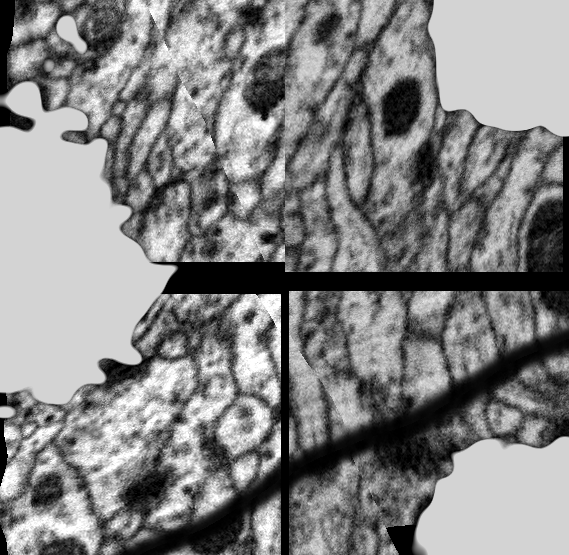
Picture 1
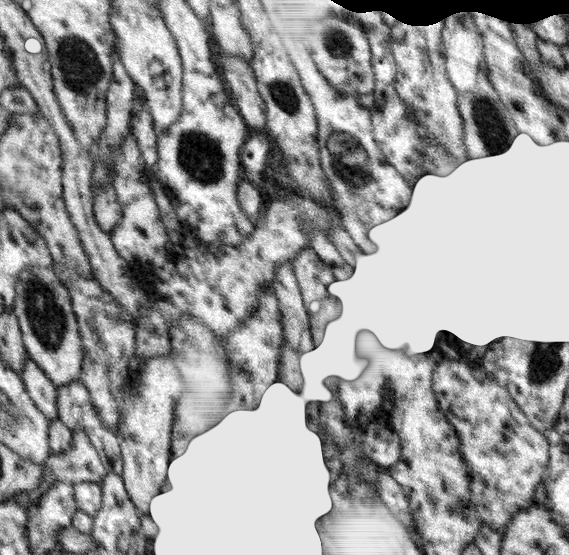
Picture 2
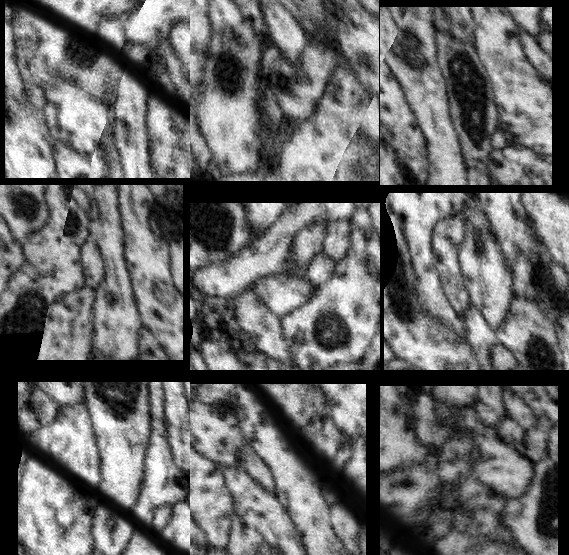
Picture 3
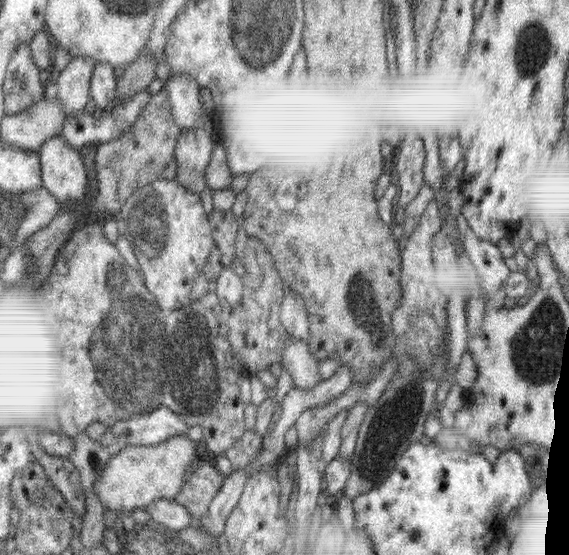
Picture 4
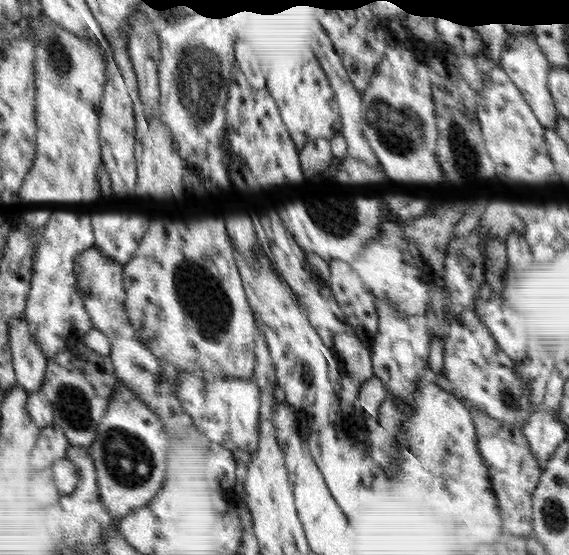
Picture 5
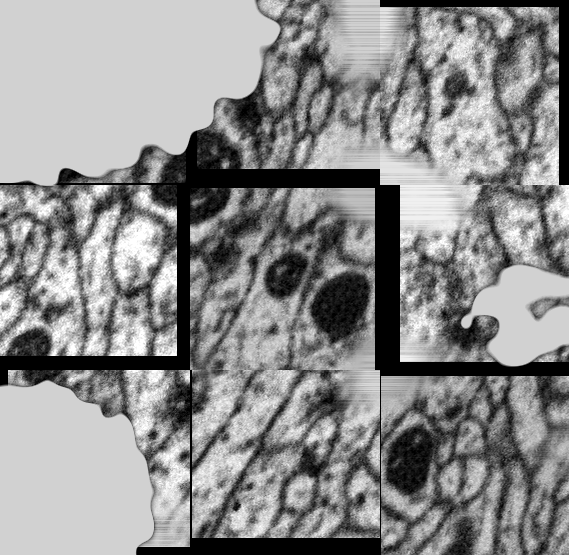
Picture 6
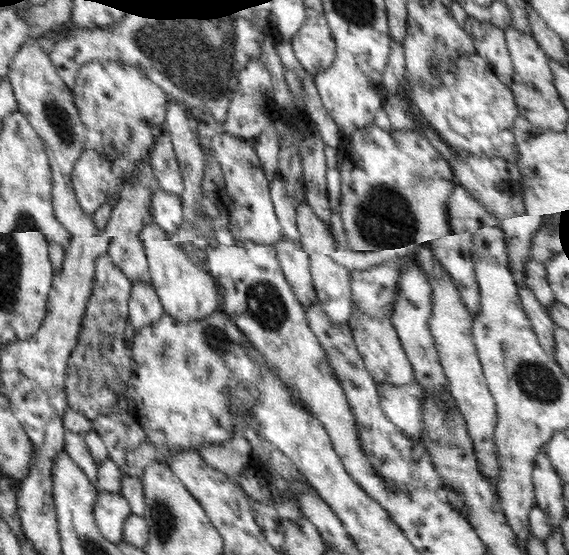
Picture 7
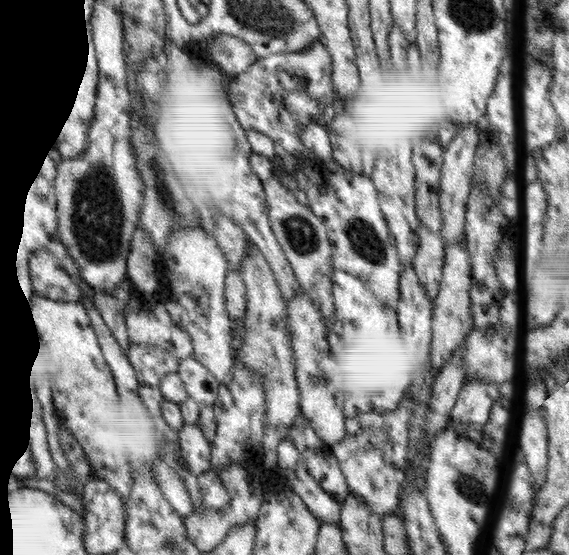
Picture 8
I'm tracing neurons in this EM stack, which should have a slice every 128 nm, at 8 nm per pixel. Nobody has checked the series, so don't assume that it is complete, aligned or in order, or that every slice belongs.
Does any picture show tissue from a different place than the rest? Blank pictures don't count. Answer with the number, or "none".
4

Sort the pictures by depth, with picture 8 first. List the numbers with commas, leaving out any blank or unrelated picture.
8, 7, 6, 5, 3, 2, 1

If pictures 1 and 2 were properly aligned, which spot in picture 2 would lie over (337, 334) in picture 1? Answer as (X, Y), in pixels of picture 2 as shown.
(282, 375)

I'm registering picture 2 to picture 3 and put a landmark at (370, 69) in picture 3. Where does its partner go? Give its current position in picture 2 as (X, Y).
(353, 160)

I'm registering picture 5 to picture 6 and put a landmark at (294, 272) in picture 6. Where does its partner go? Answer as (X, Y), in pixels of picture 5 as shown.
(240, 259)

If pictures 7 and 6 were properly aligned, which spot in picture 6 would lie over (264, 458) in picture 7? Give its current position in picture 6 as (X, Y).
(313, 392)

